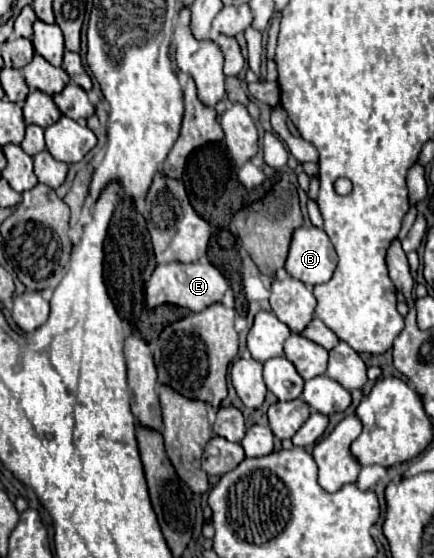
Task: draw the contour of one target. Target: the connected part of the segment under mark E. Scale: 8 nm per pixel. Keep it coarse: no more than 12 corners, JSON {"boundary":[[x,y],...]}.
{"boundary":[[208,261],[158,265],[146,303],[198,313],[228,283]]}

